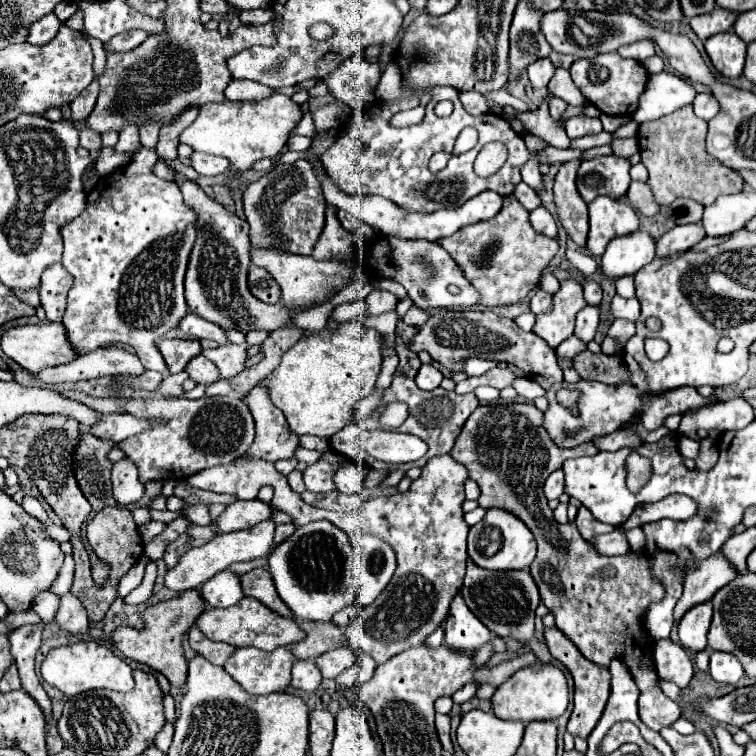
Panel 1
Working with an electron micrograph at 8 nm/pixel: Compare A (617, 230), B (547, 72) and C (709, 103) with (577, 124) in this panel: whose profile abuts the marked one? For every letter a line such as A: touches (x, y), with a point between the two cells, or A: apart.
A: apart
B: apart
C: apart

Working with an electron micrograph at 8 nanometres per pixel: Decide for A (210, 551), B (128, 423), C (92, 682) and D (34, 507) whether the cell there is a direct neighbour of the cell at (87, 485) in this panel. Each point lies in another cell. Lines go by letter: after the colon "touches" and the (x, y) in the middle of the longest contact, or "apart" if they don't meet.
A: apart
B: touches (100, 437)
C: apart
D: apart

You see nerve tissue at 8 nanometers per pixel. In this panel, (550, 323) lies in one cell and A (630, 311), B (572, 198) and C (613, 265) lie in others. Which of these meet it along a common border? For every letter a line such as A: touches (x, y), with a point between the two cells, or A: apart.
A: apart
B: apart
C: apart

